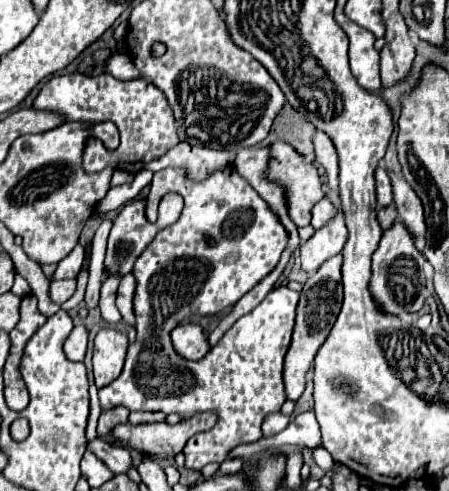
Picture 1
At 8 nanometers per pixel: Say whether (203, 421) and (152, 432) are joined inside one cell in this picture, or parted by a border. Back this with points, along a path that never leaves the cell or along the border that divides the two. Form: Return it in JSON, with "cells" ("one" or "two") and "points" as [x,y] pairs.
{"cells":"one","points":[[179,431]]}

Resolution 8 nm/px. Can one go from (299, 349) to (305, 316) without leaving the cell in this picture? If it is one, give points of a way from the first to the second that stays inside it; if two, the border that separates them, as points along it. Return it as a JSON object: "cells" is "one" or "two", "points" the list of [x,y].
{"cells":"one","points":[[301,331]]}

